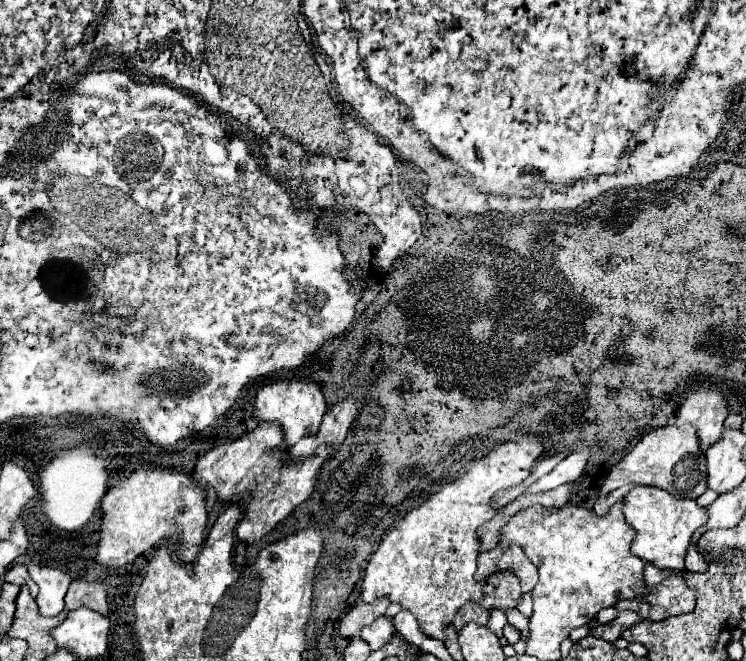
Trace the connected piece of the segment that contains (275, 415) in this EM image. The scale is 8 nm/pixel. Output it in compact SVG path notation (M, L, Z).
M272 382L266 384L258 390L256 396L256 406L254 406L254 416L258 422L278 422L280 428L284 430L284 440L276 450L288 452L300 438L318 434L322 416L326 412L326 402L324 396L314 382Z

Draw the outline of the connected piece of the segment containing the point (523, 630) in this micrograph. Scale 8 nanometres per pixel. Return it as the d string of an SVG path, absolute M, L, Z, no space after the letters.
M517 609L507 610L506 616L508 622L520 631L521 638L528 641L530 637L529 618L526 618Z

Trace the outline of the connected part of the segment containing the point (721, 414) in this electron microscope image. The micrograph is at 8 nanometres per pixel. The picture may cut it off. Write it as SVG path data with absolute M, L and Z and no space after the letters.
M698 390L684 402L678 422L692 424L696 428L700 446L706 452L706 448L722 438L726 416L726 400L720 390Z

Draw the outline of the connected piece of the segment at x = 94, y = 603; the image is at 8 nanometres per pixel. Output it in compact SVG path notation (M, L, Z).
M72 580L66 598L64 598L64 610L76 610L76 608L92 608L94 612L100 612L108 616L108 602L106 602L106 586L104 584L88 584L84 580Z

